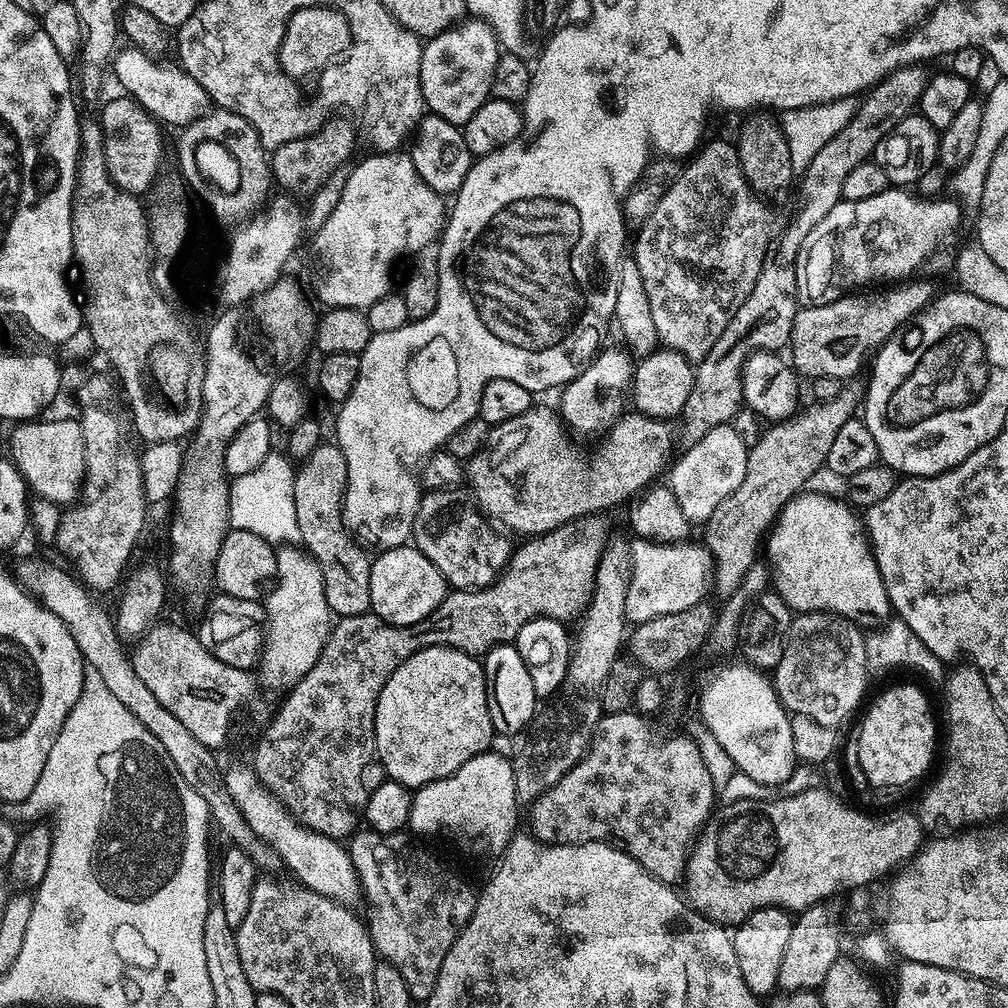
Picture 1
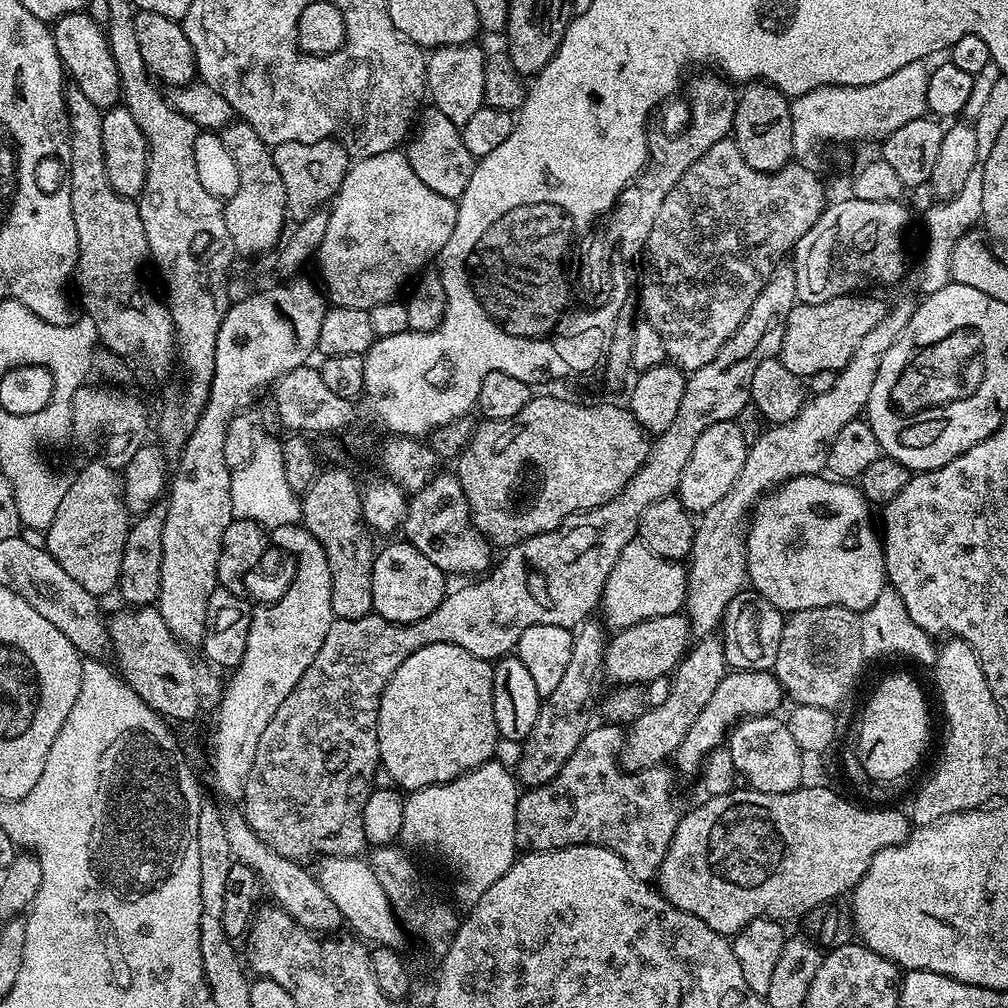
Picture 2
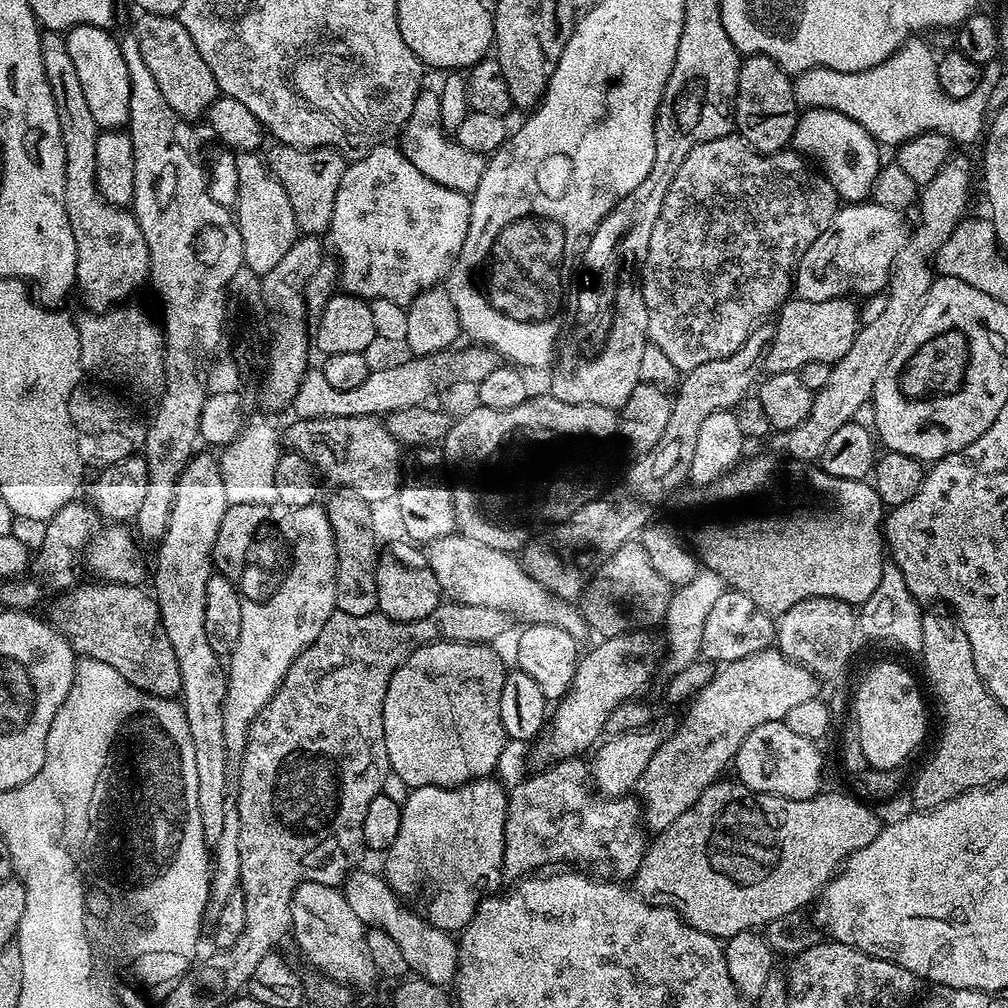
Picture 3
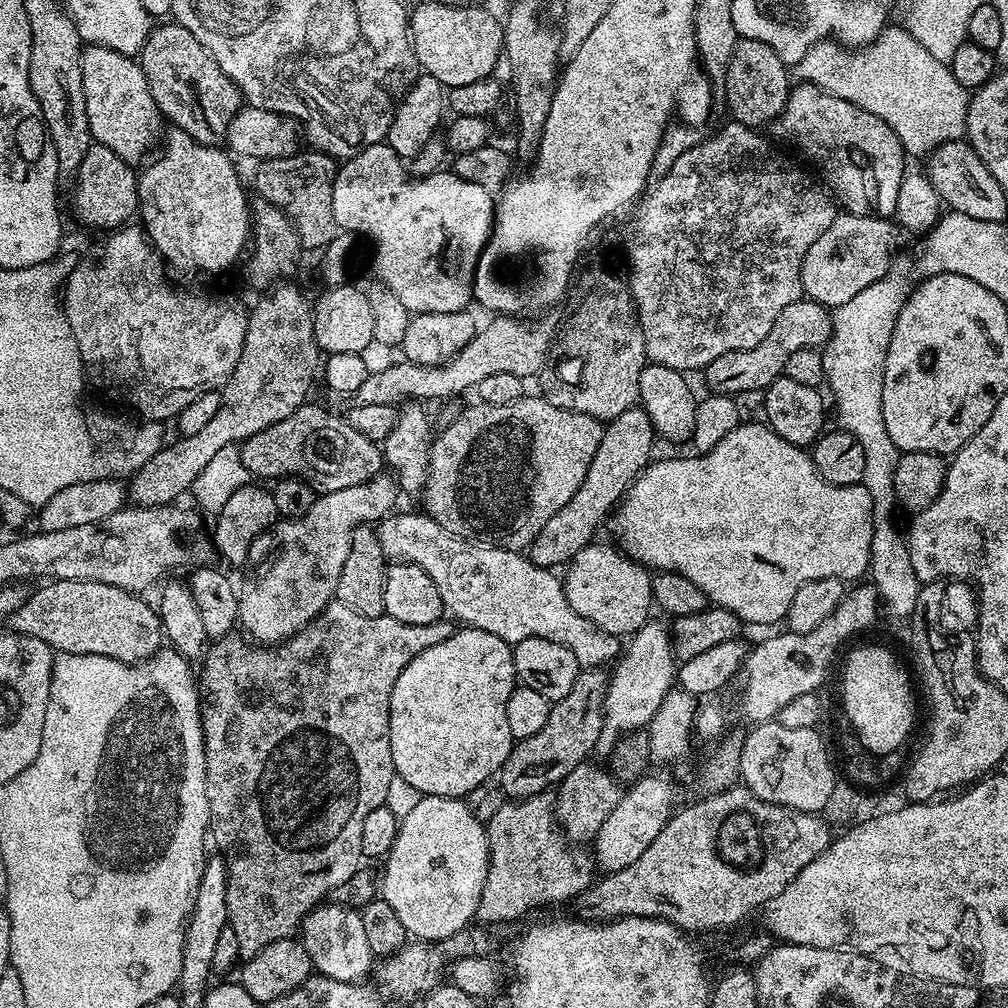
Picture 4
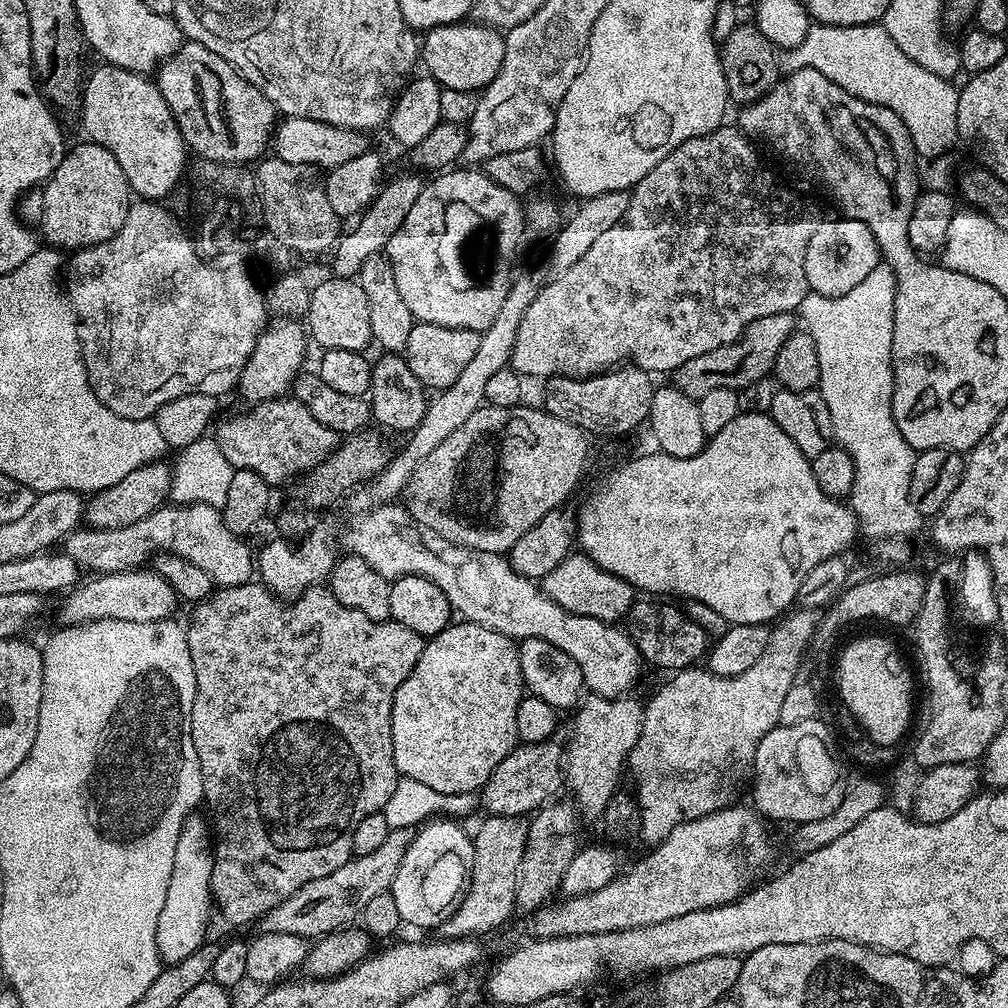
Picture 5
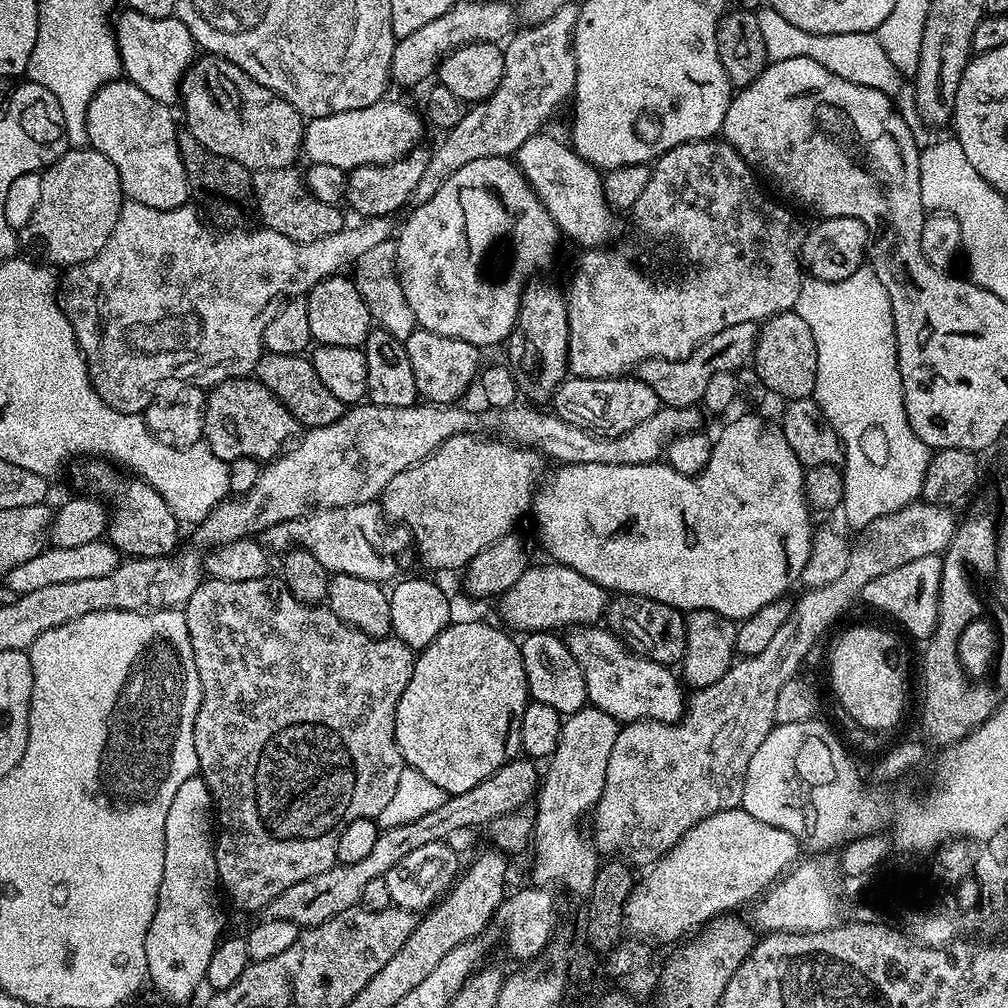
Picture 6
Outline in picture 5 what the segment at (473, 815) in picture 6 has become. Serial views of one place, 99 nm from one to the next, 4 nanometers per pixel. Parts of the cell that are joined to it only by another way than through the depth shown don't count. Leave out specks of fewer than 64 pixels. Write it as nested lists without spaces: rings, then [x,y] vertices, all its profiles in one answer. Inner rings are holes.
[[[553,738],[537,744],[520,744],[513,752],[506,754],[502,762],[490,774],[482,789],[484,796],[483,811],[489,816],[519,816],[527,817],[536,809],[544,807],[553,799],[559,788],[565,787],[563,743]],[[393,828],[386,834],[382,846],[376,847],[371,854],[353,855],[351,860],[338,866],[334,874],[306,882],[306,886],[294,890],[294,894],[290,894],[286,902],[278,902],[274,910],[260,917],[259,931],[298,934],[304,940],[312,942],[349,927],[376,895],[391,889],[394,874],[398,874],[398,866],[402,866],[402,858],[406,858],[406,850],[410,850],[416,833],[416,828]]]

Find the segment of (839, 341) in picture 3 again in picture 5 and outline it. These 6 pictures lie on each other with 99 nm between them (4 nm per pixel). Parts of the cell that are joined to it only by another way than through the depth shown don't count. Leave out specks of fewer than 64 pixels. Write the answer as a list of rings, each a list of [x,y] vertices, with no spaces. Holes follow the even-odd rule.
[[[791,312],[774,314],[766,318],[758,318],[758,322],[751,324],[745,332],[734,342],[726,346],[718,346],[718,350],[710,350],[710,354],[701,354],[698,358],[690,358],[676,371],[671,373],[671,383],[682,394],[690,399],[699,401],[702,394],[710,390],[723,388],[741,389],[750,386],[750,382],[765,379],[773,371],[775,360],[783,348],[783,344],[797,331],[798,320]]]

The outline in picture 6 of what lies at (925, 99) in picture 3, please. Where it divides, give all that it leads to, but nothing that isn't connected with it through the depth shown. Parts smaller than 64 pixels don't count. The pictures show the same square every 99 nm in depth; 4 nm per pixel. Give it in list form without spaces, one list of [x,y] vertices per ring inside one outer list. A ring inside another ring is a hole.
[[[764,6],[756,12],[758,18],[758,30],[762,30],[762,42],[766,42],[766,54],[769,61],[785,60],[786,58],[814,58],[818,66],[826,66],[838,78],[846,82],[854,82],[858,86],[868,86],[886,94],[896,105],[901,118],[910,126],[917,144],[923,146],[929,143],[929,129],[921,120],[916,109],[916,94],[913,85],[901,74],[886,58],[886,50],[878,42],[876,35],[870,32],[859,32],[858,34],[810,34],[806,30],[798,30],[782,14],[778,14],[770,6]]]

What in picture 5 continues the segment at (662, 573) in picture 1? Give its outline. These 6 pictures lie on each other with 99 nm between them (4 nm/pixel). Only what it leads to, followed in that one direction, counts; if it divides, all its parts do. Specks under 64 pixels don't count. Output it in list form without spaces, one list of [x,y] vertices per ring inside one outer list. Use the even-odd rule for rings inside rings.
[[[579,550],[568,553],[566,558],[550,574],[546,574],[542,581],[542,591],[562,610],[566,610],[569,616],[585,616],[586,618],[598,618],[602,622],[615,625],[620,619],[627,617],[632,611],[634,603],[634,589],[622,578],[602,570]]]

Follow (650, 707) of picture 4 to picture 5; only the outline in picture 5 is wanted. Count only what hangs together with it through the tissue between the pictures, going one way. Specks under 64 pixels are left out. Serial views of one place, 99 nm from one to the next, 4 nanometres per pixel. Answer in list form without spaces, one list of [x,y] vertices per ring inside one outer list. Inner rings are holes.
[[[592,694],[575,709],[572,737],[566,740],[564,779],[567,791],[572,791],[571,799],[585,817],[603,817],[606,806],[618,791],[616,783],[620,772],[622,776],[625,771],[628,754],[642,734],[644,704],[632,698],[628,694],[615,698]]]

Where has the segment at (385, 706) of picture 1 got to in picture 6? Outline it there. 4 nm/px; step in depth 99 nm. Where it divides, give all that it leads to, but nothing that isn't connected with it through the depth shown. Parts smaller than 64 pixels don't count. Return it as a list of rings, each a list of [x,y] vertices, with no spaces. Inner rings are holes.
[[[459,620],[444,628],[417,655],[410,686],[402,690],[396,711],[396,745],[405,765],[430,778],[448,796],[474,790],[478,782],[521,755],[522,714],[530,703],[519,643],[512,641],[503,627],[495,628],[480,620]]]

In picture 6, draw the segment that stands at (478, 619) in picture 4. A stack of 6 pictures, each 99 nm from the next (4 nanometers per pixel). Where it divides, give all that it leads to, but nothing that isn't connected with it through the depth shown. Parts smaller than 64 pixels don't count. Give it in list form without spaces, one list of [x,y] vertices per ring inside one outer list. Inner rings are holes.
[[[376,502],[317,508],[306,516],[264,529],[262,540],[273,553],[284,554],[293,546],[304,548],[318,558],[329,574],[354,574],[354,578],[366,578],[381,586],[401,575],[400,564],[407,562],[408,548],[410,552],[414,544],[411,532],[403,526],[390,526],[384,509]],[[607,627],[573,628],[567,633],[566,643],[578,666],[582,666],[589,705],[610,714],[617,722],[657,720],[674,724],[684,715],[686,692],[681,677],[677,673],[675,676],[669,665],[631,652]]]

